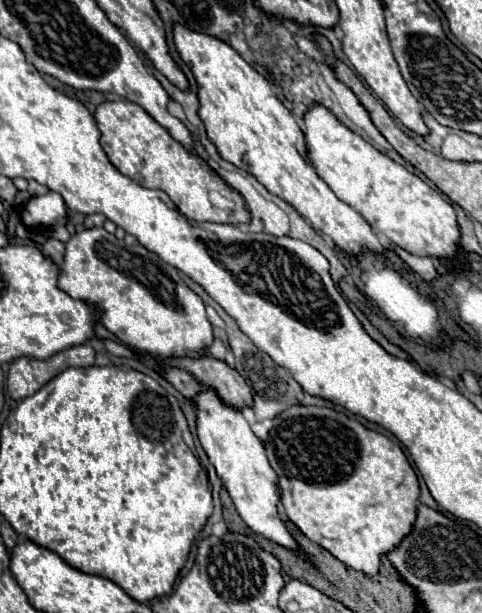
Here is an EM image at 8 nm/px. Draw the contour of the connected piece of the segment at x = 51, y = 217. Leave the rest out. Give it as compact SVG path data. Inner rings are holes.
M46 192L44 196L30 198L20 216L26 228L46 228L54 224L66 224L66 204L58 192Z

